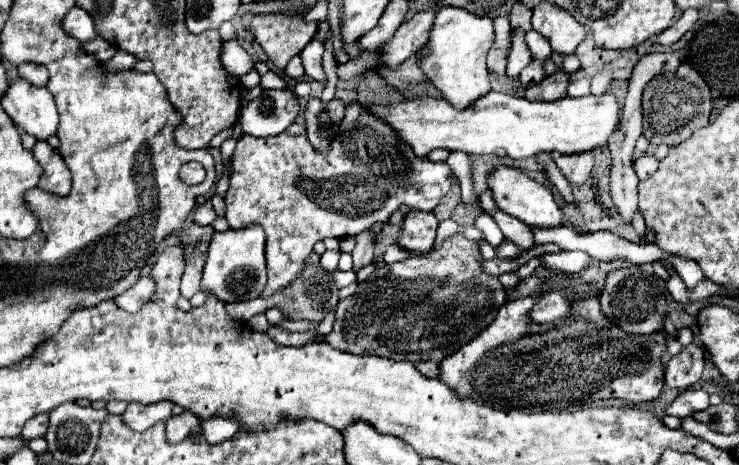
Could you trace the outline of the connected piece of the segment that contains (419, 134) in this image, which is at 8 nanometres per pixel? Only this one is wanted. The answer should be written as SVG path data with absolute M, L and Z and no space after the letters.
M489 92L465 110L455 110L447 100L417 98L391 106L369 106L369 110L393 126L393 130L411 144L417 156L427 156L435 148L461 150L465 154L493 154L503 148L509 158L531 158L537 152L579 154L603 150L609 144L611 134L619 128L619 108L615 94L583 98L561 98L555 102L529 102L527 98L515 98L503 92Z

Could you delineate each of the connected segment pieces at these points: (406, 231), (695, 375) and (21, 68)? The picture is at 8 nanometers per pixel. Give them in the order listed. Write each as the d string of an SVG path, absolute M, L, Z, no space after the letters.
M409 212L397 244L407 250L427 252L435 240L437 224L439 222L433 212Z
M689 344L669 360L665 368L665 384L677 390L687 390L701 378L701 372L703 350L697 344Z
M33 62L19 64L17 66L17 74L19 74L19 78L27 80L33 86L45 86L47 80L49 80L47 68L45 66L39 66L39 64L33 64Z

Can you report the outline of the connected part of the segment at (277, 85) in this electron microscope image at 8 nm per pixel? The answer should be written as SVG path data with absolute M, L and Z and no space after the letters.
M267 72L265 76L261 76L261 86L263 86L263 90L271 90L271 88L285 90L287 88L285 80L279 74L275 74L275 72Z

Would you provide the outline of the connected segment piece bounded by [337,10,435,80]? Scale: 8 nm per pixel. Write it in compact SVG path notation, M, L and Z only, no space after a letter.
M419 10L411 20L403 22L395 32L395 36L389 42L385 42L377 52L361 52L359 58L349 60L347 64L339 64L337 76L341 80L349 80L363 74L365 70L377 68L379 64L395 68L429 42L433 20L435 10Z

